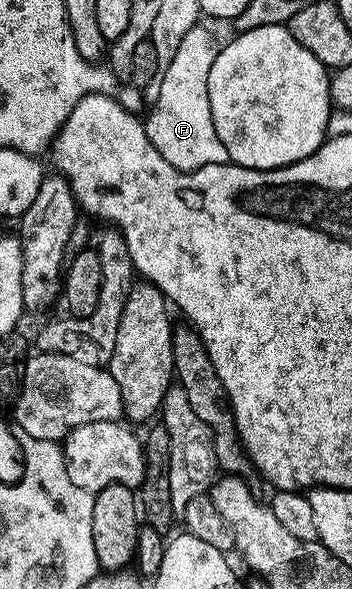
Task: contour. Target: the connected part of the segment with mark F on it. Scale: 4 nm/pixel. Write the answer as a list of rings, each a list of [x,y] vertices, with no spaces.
[[[196,25],[185,35],[179,49],[164,71],[164,81],[161,83],[161,93],[155,105],[150,106],[148,117],[145,117],[147,134],[157,147],[157,151],[173,167],[178,169],[200,169],[206,165],[225,165],[229,158],[221,139],[217,139],[217,131],[213,127],[213,115],[209,111],[208,79],[209,70],[219,50],[213,34],[209,33],[203,25]]]

